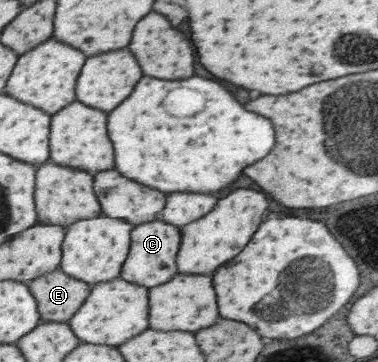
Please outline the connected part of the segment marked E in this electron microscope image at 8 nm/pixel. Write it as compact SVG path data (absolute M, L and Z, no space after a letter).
M59 268L52 273L35 278L28 283L28 286L38 302L40 316L45 322L69 322L92 292L92 286L89 283L72 278Z

